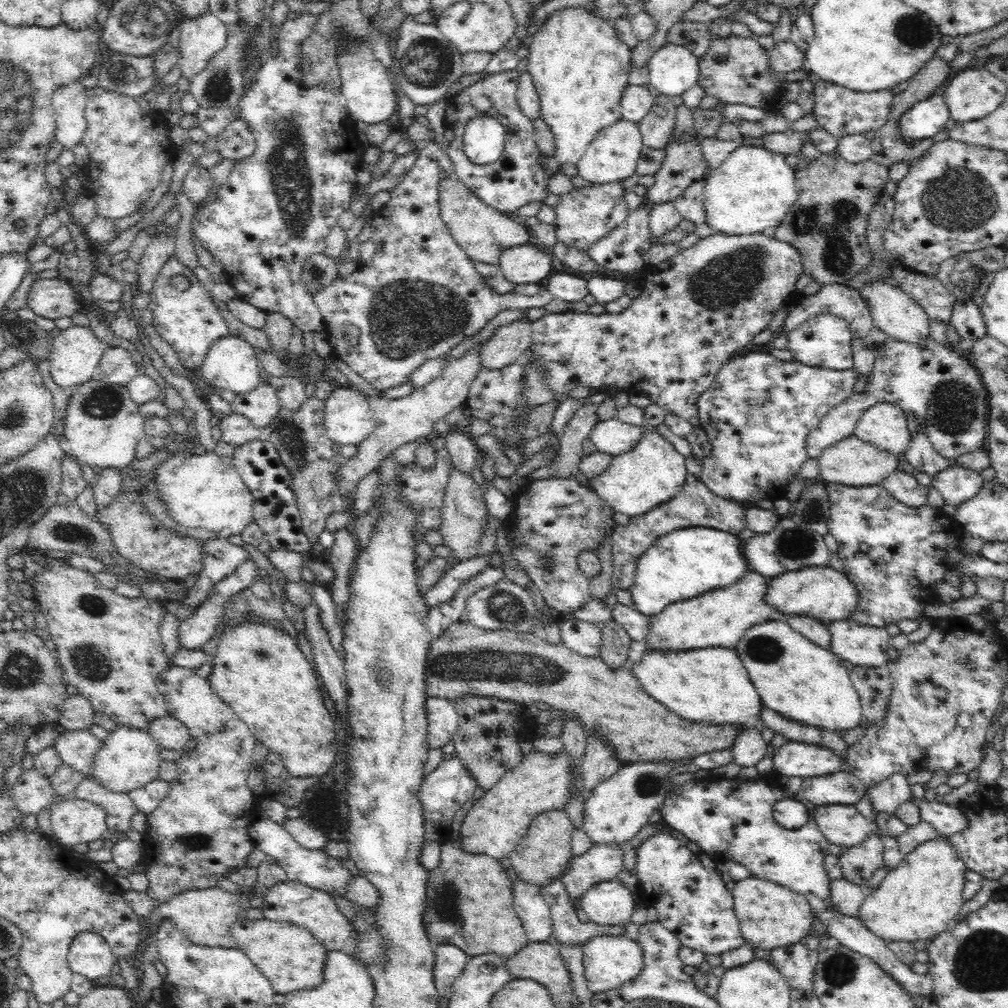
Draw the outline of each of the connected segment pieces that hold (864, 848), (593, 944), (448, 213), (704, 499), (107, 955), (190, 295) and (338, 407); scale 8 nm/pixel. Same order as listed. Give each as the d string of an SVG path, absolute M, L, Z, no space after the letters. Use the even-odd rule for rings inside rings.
M877 832L856 846L843 846L837 855L842 878L865 889L872 875L883 865L883 848L883 837Z
M604 936L590 938L580 946L583 953L583 972L587 987L594 993L612 990L616 986L632 981L643 966L643 955L640 946L622 936Z
M455 174L446 177L439 186L439 207L445 225L455 238L455 241L475 262L492 266L499 264L499 257L509 246L533 242L532 233L526 225L508 218L499 210L484 204Z
M687 474L684 488L668 502L647 510L641 516L630 517L629 524L617 526L612 533L613 542L613 590L629 590L633 586L635 570L639 556L652 547L657 540L673 531L694 526L714 528L738 535L745 524L745 510L742 505L727 499L716 497L699 479Z
M85 931L76 934L72 940L67 962L73 974L80 974L93 982L112 975L112 967L117 964L117 958L102 936Z
M176 254L169 257L168 261L162 266L148 296L150 301L147 308L152 311L154 333L161 336L167 345L172 346L186 369L196 371L200 362L204 360L204 354L208 352L208 347L212 342L216 338L229 335L228 323L213 301L214 296L209 291L209 286L200 282L192 269L179 262ZM172 274L190 276L192 287L184 292L176 292L174 288L169 286L168 282L168 278Z
M336 386L324 400L324 416L320 418L320 425L324 425L324 434L320 435L324 435L334 444L359 446L374 430L375 418L372 409L358 390Z

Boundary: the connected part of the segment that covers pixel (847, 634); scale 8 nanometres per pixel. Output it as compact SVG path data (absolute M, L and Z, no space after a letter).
M851 617L844 620L836 620L827 624L830 633L830 650L840 659L855 664L855 666L879 667L884 666L889 660L888 652L890 634L885 628L866 626L862 622L856 622Z

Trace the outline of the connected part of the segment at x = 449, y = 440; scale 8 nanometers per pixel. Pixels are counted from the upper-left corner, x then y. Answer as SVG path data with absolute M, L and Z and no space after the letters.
M450 426L444 438L446 450L452 458L454 471L464 473L465 476L472 476L478 466L478 454L480 453L474 440L458 431L455 426Z

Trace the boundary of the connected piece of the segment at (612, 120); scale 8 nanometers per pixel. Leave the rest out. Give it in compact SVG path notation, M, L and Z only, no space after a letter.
M586 6L554 12L529 36L532 43L528 46L527 73L532 77L540 99L540 119L531 122L534 143L538 151L555 157L558 172L561 172L570 165L577 167L578 161L600 130L614 126L623 119L621 98L629 85L631 48L620 41L611 22L595 16Z

